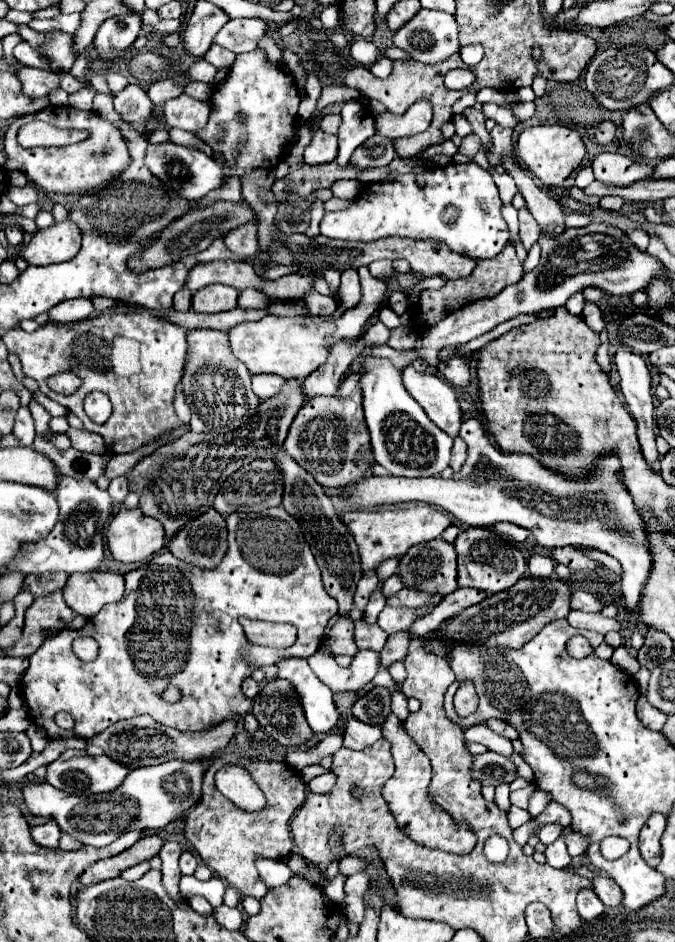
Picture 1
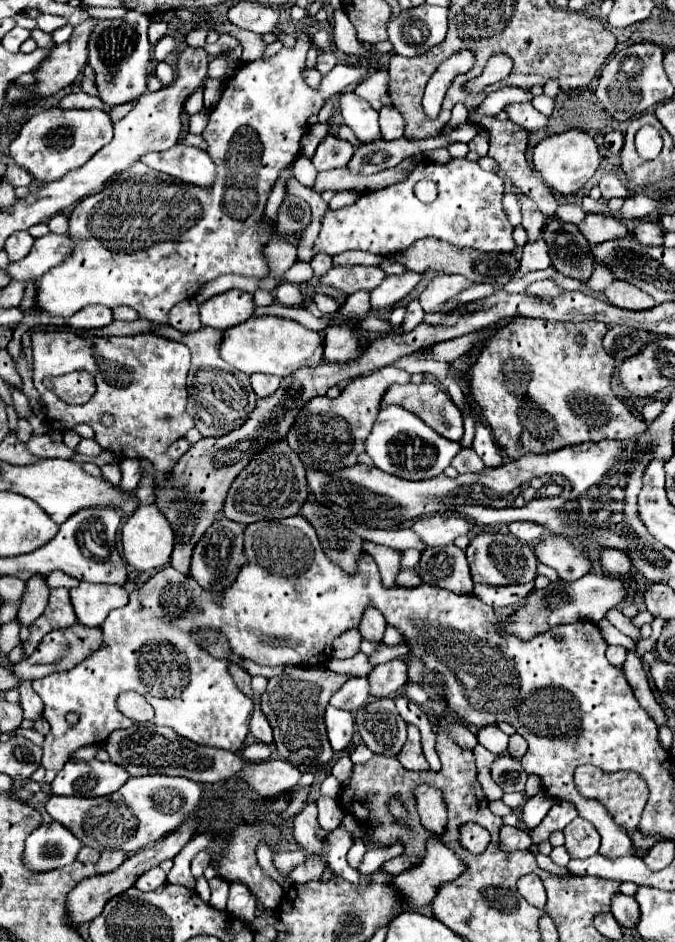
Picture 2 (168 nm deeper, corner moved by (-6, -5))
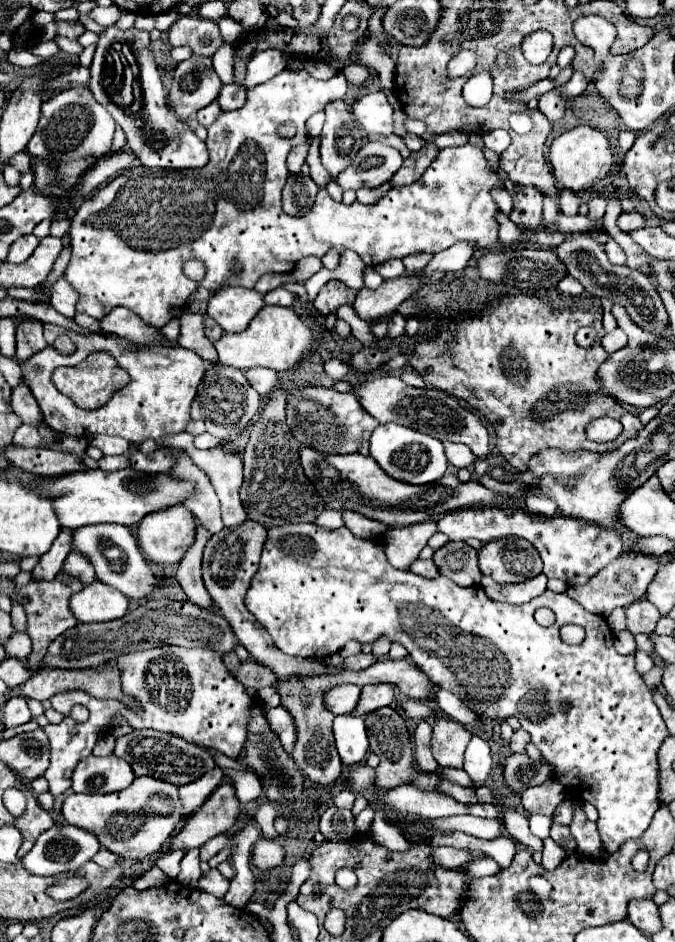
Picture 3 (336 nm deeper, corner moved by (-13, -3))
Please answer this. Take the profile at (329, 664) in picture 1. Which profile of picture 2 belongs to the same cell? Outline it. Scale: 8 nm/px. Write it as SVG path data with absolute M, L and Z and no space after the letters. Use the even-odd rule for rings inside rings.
M351 677L337 693L331 697L331 705L345 709L345 711L357 711L369 701L369 677Z

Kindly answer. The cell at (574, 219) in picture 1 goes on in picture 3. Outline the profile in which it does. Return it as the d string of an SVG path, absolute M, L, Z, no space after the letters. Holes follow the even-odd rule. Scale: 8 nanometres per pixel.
M562 189L560 195L558 195L558 203L560 203L560 211L562 211L564 215L578 215L580 199L578 199L572 191Z

